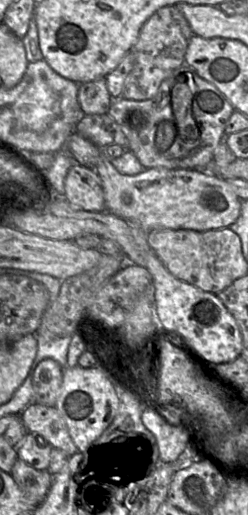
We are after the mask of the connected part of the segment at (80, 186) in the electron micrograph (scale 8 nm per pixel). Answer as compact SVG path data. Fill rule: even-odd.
M78 164L71 166L65 178L63 198L86 211L105 211L102 182L92 168Z

